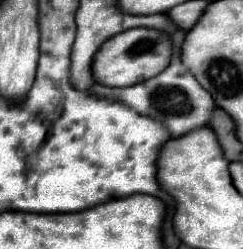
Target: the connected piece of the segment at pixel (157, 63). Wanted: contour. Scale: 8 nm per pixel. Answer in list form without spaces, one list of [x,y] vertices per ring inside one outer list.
[[[128,29],[124,33],[118,33],[116,37],[110,37],[94,55],[92,61],[92,77],[100,85],[108,87],[128,87],[136,85],[136,81],[144,81],[148,77],[154,77],[168,65],[170,57],[170,37],[156,31],[156,29]]]

